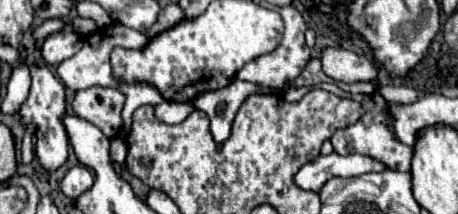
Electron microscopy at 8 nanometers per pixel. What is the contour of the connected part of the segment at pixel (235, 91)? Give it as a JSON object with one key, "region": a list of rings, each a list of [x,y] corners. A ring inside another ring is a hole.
{"region":[[[233,79],[227,87],[217,89],[217,91],[205,91],[199,93],[193,99],[193,105],[201,111],[205,111],[211,119],[211,133],[215,143],[225,143],[231,135],[231,127],[233,127],[233,119],[239,111],[239,107],[245,103],[245,99],[249,95],[285,95],[287,89],[277,91],[271,87],[263,87],[251,81],[241,81],[241,79]]]}

